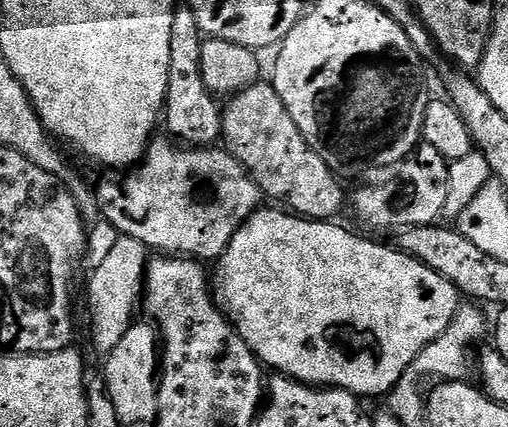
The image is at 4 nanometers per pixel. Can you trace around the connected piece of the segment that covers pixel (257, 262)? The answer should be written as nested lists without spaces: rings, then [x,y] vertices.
[[[259,208],[242,224],[239,232],[235,232],[231,244],[227,244],[220,258],[216,259],[217,271],[212,271],[211,274],[211,293],[220,306],[221,313],[232,322],[237,335],[245,341],[247,348],[251,348],[257,361],[268,369],[270,366],[278,375],[294,378],[297,382],[304,382],[306,386],[346,390],[347,393],[358,395],[362,399],[377,398],[380,394],[381,397],[388,395],[389,391],[395,388],[395,384],[399,384],[402,376],[411,369],[419,352],[423,352],[427,344],[431,344],[436,338],[443,336],[443,332],[447,332],[447,328],[453,323],[453,317],[463,305],[462,294],[457,291],[455,284],[451,284],[451,280],[443,280],[439,272],[431,272],[427,264],[419,264],[419,260],[407,256],[392,245],[380,246],[369,238],[360,238],[359,235],[336,226],[338,223],[333,220],[302,218],[281,208],[265,209]]]

